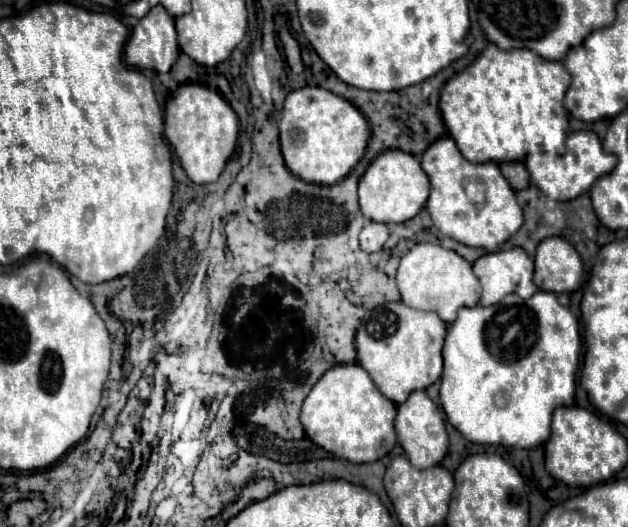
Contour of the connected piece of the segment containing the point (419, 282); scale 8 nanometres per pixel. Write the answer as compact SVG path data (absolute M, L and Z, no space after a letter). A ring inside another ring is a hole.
M417 243L401 259L397 271L397 285L405 305L419 311L433 311L445 323L453 323L461 307L475 307L481 297L479 279L475 277L471 263L459 257L455 251L435 243Z

